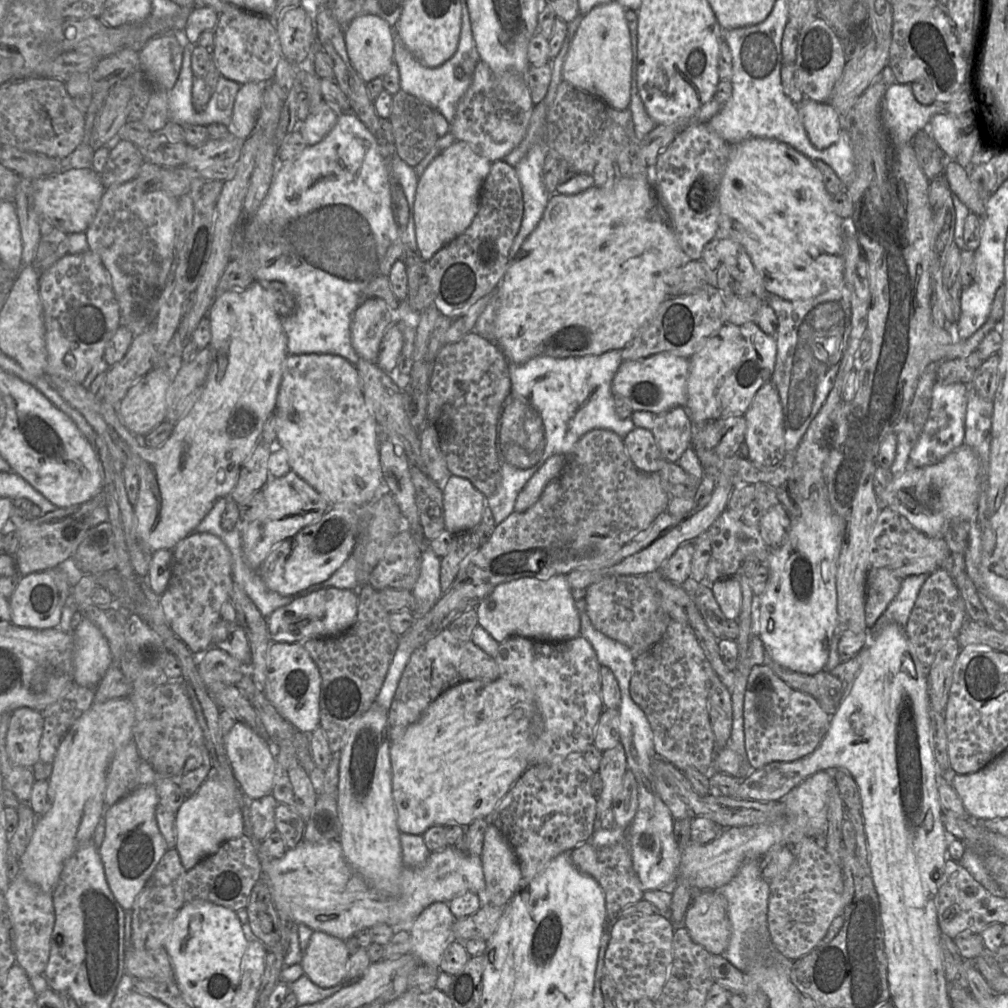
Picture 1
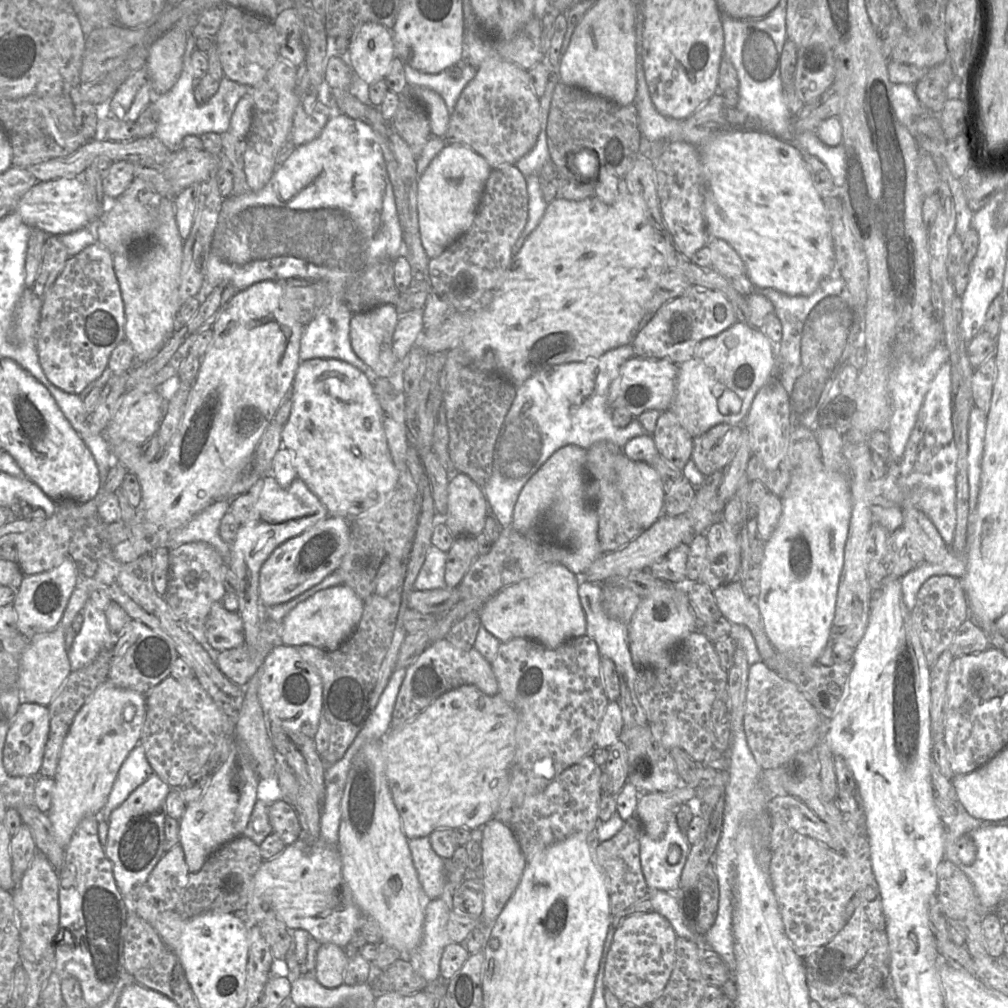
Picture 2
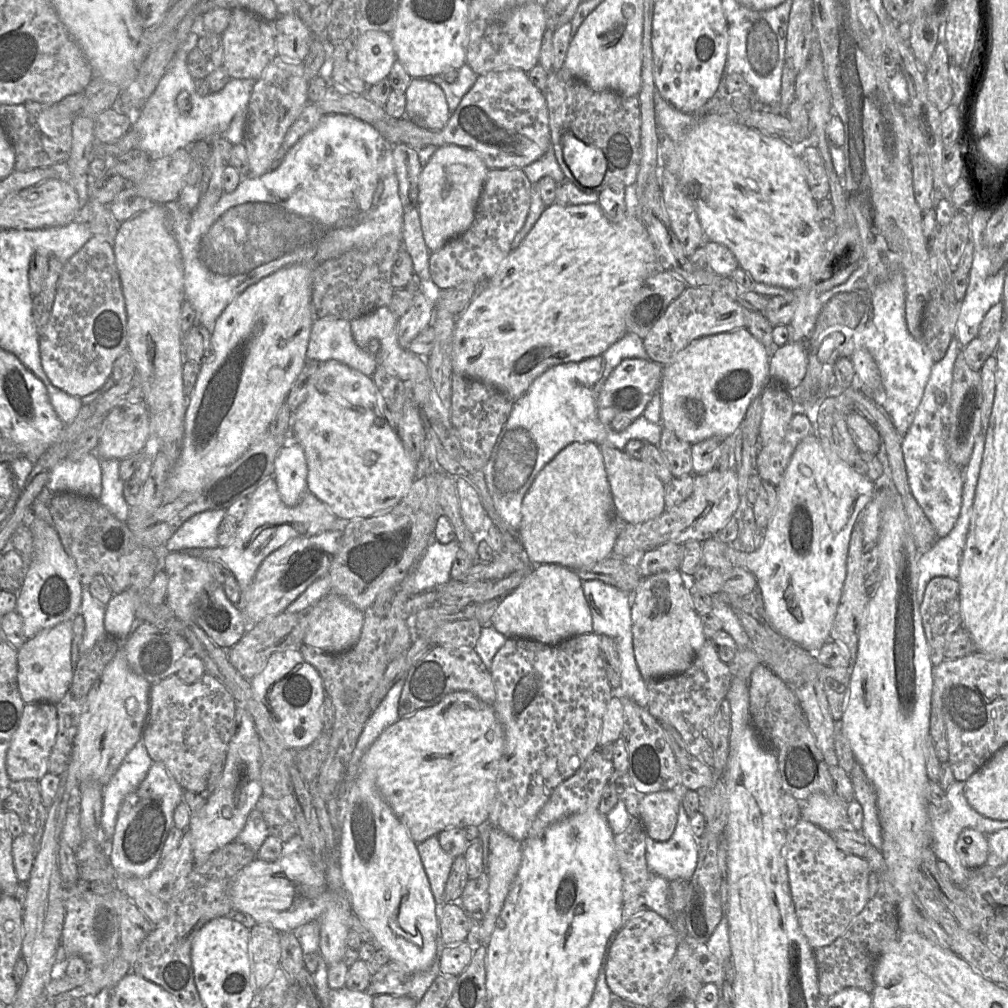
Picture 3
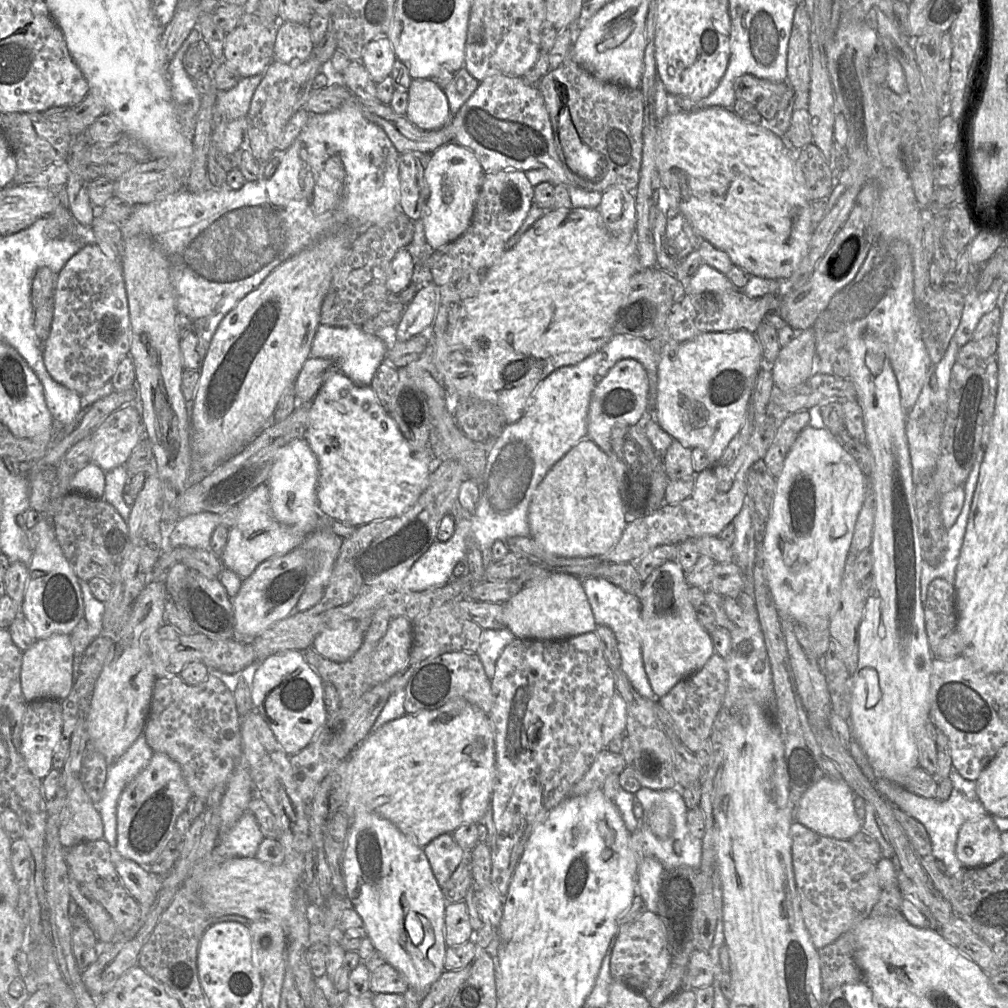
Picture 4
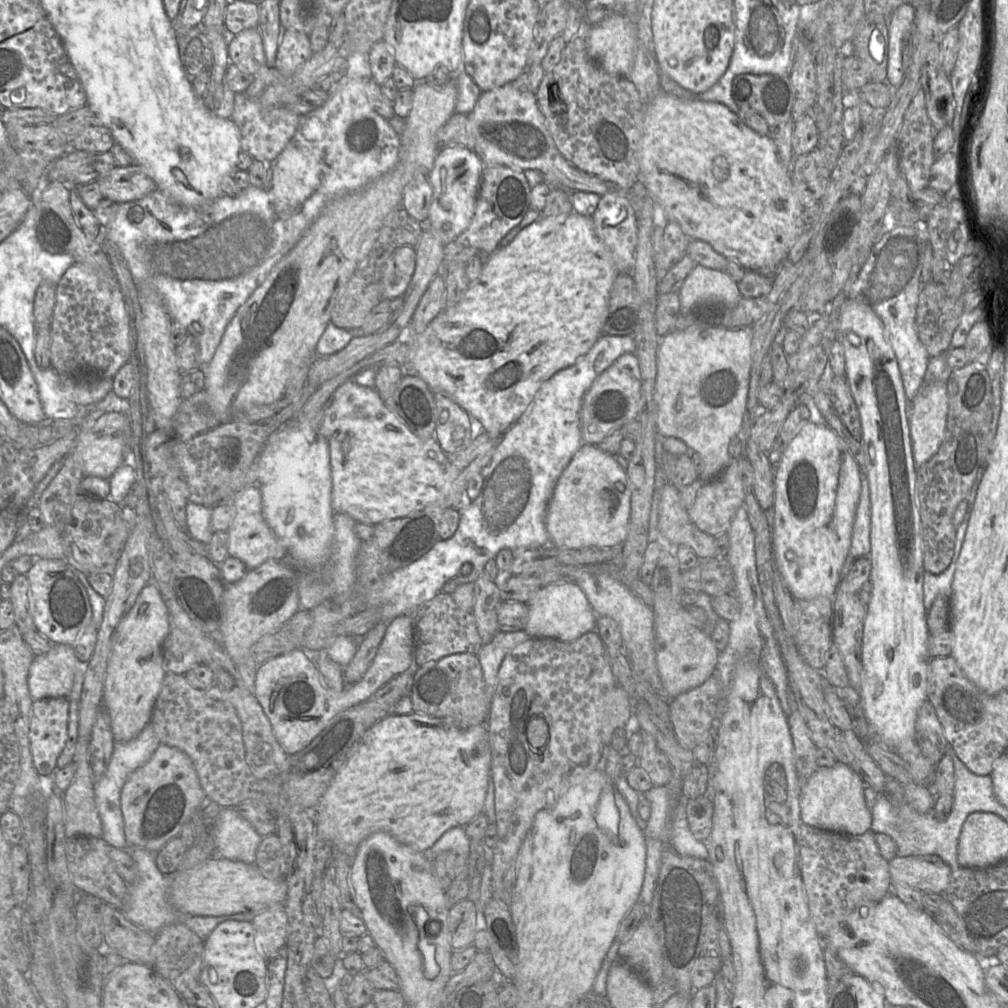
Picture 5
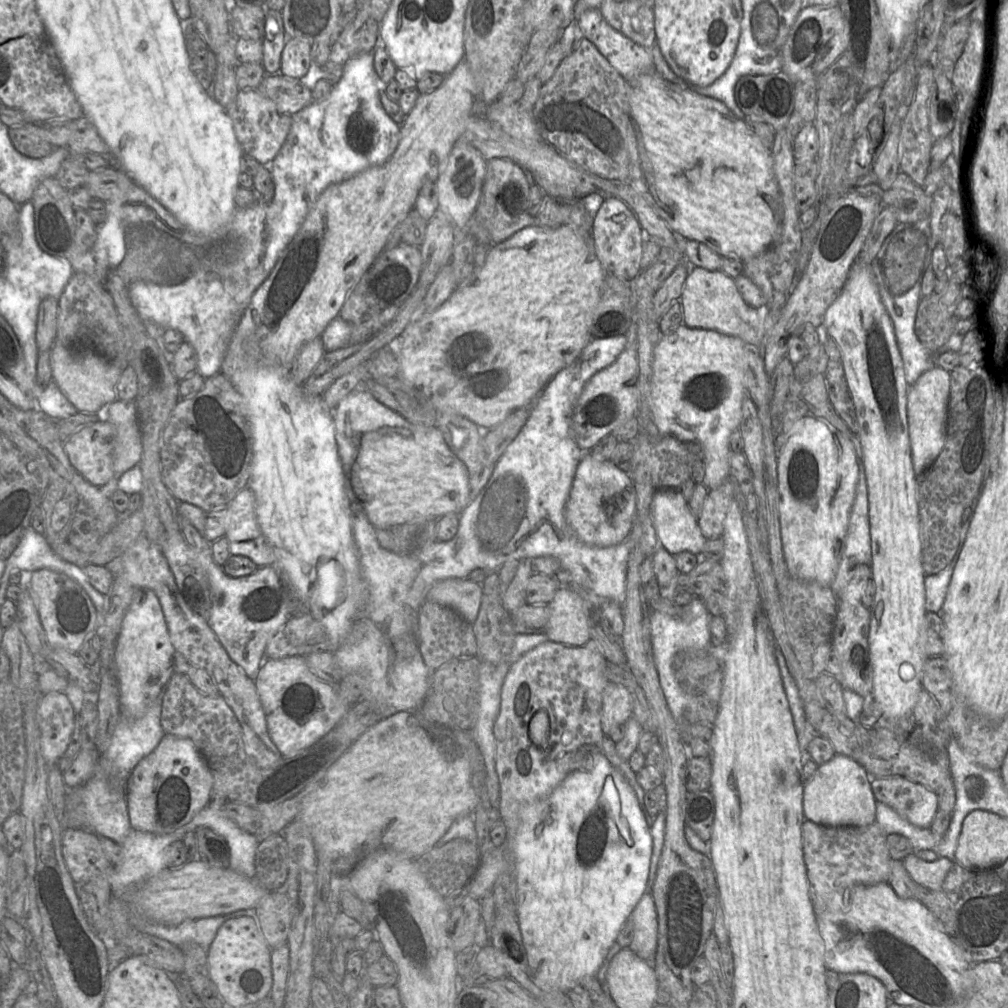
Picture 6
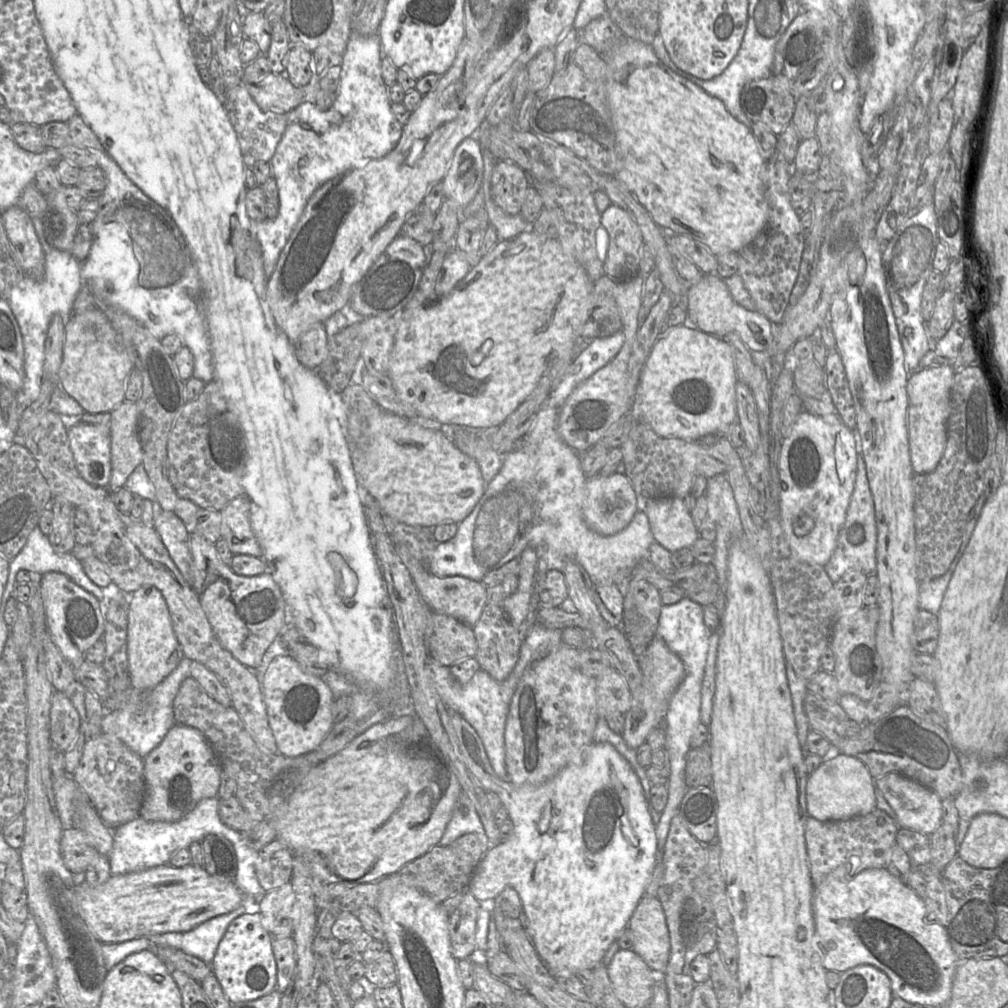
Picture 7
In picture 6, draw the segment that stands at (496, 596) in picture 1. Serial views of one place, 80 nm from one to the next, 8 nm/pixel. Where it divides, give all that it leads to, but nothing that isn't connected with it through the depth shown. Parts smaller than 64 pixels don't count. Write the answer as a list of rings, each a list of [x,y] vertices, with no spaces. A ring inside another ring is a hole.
[[[562,585],[548,603],[548,608],[550,615],[544,633],[549,640],[568,646],[583,646],[589,641],[591,637],[587,604],[571,585]]]

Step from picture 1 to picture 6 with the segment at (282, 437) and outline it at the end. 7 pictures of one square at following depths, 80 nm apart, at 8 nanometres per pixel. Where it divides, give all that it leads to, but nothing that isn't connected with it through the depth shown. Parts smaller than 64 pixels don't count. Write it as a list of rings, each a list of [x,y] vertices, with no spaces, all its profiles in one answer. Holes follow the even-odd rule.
[[[365,388],[350,392],[333,412],[335,436],[347,488],[361,503],[375,528],[392,527],[414,520],[460,514],[472,501],[469,473],[464,463],[446,444],[437,426],[411,424],[398,413],[377,401]]]

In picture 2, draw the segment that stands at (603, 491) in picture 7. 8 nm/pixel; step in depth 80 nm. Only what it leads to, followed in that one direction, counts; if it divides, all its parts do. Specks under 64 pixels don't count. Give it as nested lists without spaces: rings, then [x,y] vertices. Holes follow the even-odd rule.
[[[569,444],[555,451],[526,482],[516,501],[512,527],[541,544],[547,564],[560,563],[577,576],[601,556],[598,515],[586,496],[587,449]]]

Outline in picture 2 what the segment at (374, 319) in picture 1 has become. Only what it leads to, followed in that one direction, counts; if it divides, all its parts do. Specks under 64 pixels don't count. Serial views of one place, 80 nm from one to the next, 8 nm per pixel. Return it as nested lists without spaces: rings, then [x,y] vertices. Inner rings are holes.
[[[383,304],[366,312],[353,314],[350,320],[350,341],[355,354],[382,378],[392,375],[398,360],[393,353],[393,334],[399,319],[394,305]]]

